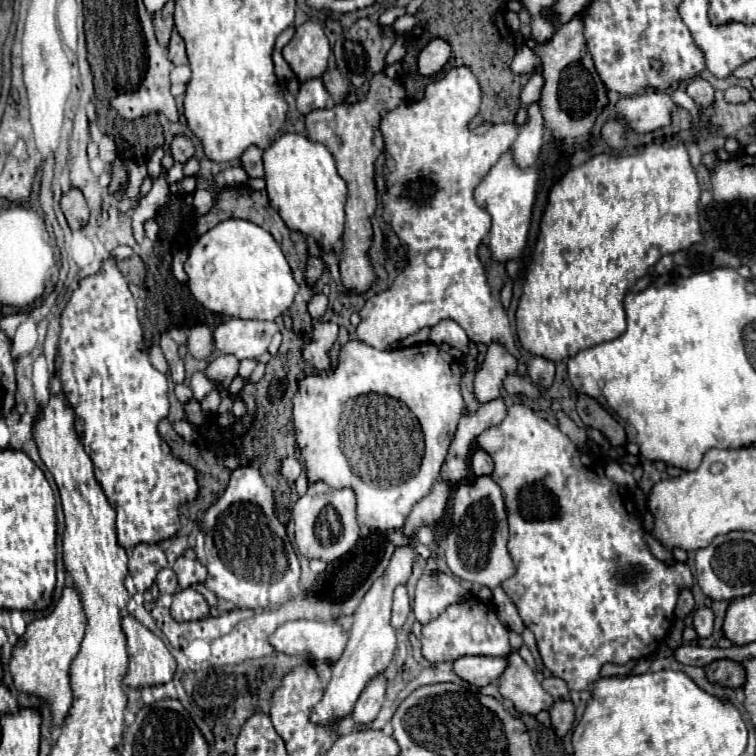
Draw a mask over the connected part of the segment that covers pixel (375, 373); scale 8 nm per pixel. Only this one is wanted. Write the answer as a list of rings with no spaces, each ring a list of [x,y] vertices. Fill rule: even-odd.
[[[353,339],[347,345],[343,345],[339,353],[339,367],[331,373],[305,377],[303,381],[299,381],[299,389],[293,397],[295,437],[309,483],[325,481],[333,489],[351,487],[357,497],[359,525],[377,531],[401,529],[407,513],[411,511],[411,505],[415,505],[415,501],[419,501],[429,493],[433,481],[439,477],[441,465],[445,463],[449,445],[457,429],[457,421],[465,409],[465,401],[459,393],[459,377],[461,377],[459,363],[449,359],[447,353],[443,353],[433,343],[419,343],[387,351],[379,351],[359,339]],[[367,393],[379,393],[399,399],[409,407],[411,413],[407,415],[411,419],[407,419],[405,413],[391,413],[389,405],[363,405],[363,397],[359,395]],[[419,427],[425,437],[423,453],[419,453]]]

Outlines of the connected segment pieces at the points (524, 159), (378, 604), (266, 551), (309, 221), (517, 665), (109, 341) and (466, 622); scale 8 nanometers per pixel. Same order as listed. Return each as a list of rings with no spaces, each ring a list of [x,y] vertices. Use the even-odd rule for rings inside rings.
[[[533,103],[529,107],[529,117],[527,123],[521,127],[517,139],[511,145],[511,155],[517,167],[527,169],[535,165],[541,145],[545,137],[545,125],[543,125],[543,115],[539,111],[539,103]]]
[[[411,543],[403,545],[403,547],[397,547],[393,557],[391,557],[389,567],[385,569],[385,573],[365,593],[359,609],[353,613],[349,643],[347,643],[341,659],[333,663],[333,669],[331,669],[333,675],[331,675],[331,681],[325,689],[323,699],[311,711],[311,717],[309,717],[311,723],[331,727],[333,733],[337,733],[339,723],[351,715],[355,701],[359,699],[363,689],[369,685],[369,681],[373,677],[377,677],[379,673],[383,673],[385,667],[391,663],[393,653],[395,653],[395,629],[391,629],[391,623],[389,623],[389,619],[391,619],[391,597],[393,597],[393,589],[397,585],[405,585],[407,579],[411,577],[415,557],[417,557],[417,553],[415,553]]]
[[[251,465],[239,467],[233,471],[231,481],[225,489],[225,493],[207,509],[203,521],[199,523],[201,531],[197,535],[197,559],[205,563],[209,575],[205,585],[223,601],[231,601],[241,609],[275,609],[283,605],[293,591],[299,587],[299,561],[297,555],[289,543],[289,557],[285,555],[285,541],[277,533],[285,533],[285,525],[279,523],[275,517],[275,507],[273,507],[273,497],[271,489],[267,489],[263,477],[259,475],[257,469],[251,471]]]
[[[283,133],[263,153],[265,183],[271,207],[281,215],[285,225],[293,231],[309,235],[317,245],[329,253],[343,237],[347,185],[337,173],[335,159],[325,145],[309,141],[305,135]]]
[[[517,651],[509,655],[509,665],[499,679],[499,689],[505,699],[511,699],[521,713],[537,715],[543,709],[551,709],[553,697],[541,687],[535,671],[521,659]]]
[[[109,257],[105,263],[103,263],[103,271],[95,273],[95,275],[89,275],[89,277],[83,277],[79,281],[79,287],[73,291],[67,307],[63,309],[63,315],[61,315],[61,331],[59,331],[59,357],[61,357],[61,367],[59,367],[59,381],[61,381],[61,391],[63,391],[63,397],[67,401],[67,405],[75,411],[75,431],[83,431],[83,447],[85,447],[85,453],[91,457],[93,461],[93,471],[95,471],[95,477],[99,481],[99,485],[103,487],[105,495],[107,495],[107,501],[111,503],[111,507],[117,511],[117,539],[119,543],[123,543],[123,547],[131,549],[133,543],[157,543],[157,537],[159,537],[159,543],[165,541],[165,539],[171,539],[179,529],[181,529],[181,521],[179,521],[179,507],[185,505],[185,503],[193,503],[199,495],[199,483],[197,483],[197,471],[187,465],[185,461],[181,461],[179,457],[173,455],[171,447],[159,437],[157,433],[157,423],[167,417],[169,413],[169,385],[167,385],[167,375],[159,373],[149,357],[147,357],[147,349],[145,349],[145,343],[143,343],[143,327],[139,323],[139,315],[137,315],[137,305],[135,305],[135,299],[129,291],[129,283],[127,279],[123,277],[123,273],[117,269],[117,261],[113,257]]]
[[[467,599],[463,603],[449,605],[435,621],[423,625],[421,635],[423,657],[429,663],[453,663],[463,655],[489,655],[489,657],[505,657],[511,653],[509,647],[509,631],[497,619],[495,611],[477,599]]]

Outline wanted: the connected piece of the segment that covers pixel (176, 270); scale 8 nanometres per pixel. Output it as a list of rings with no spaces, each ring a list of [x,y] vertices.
[[[189,249],[177,252],[173,257],[172,272],[180,283],[185,283],[187,281],[187,275],[184,270],[184,263],[188,258],[188,254]]]

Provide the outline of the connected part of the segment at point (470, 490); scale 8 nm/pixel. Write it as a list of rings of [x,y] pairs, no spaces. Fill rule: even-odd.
[[[487,475],[463,481],[453,497],[453,529],[443,541],[447,565],[455,577],[495,589],[511,573],[515,573],[511,555],[507,553],[507,513],[501,487]]]

